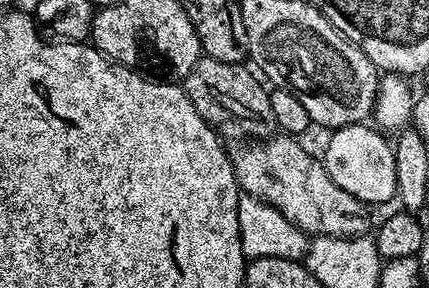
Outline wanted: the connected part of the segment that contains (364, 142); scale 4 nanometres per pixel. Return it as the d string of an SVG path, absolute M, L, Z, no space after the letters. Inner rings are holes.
M353 123L352 125L335 128L332 132L330 144L324 157L325 171L336 185L340 186L346 193L351 193L362 203L369 206L386 203L395 198L398 191L396 185L396 161L393 144L386 141L386 138L377 128L366 123Z

